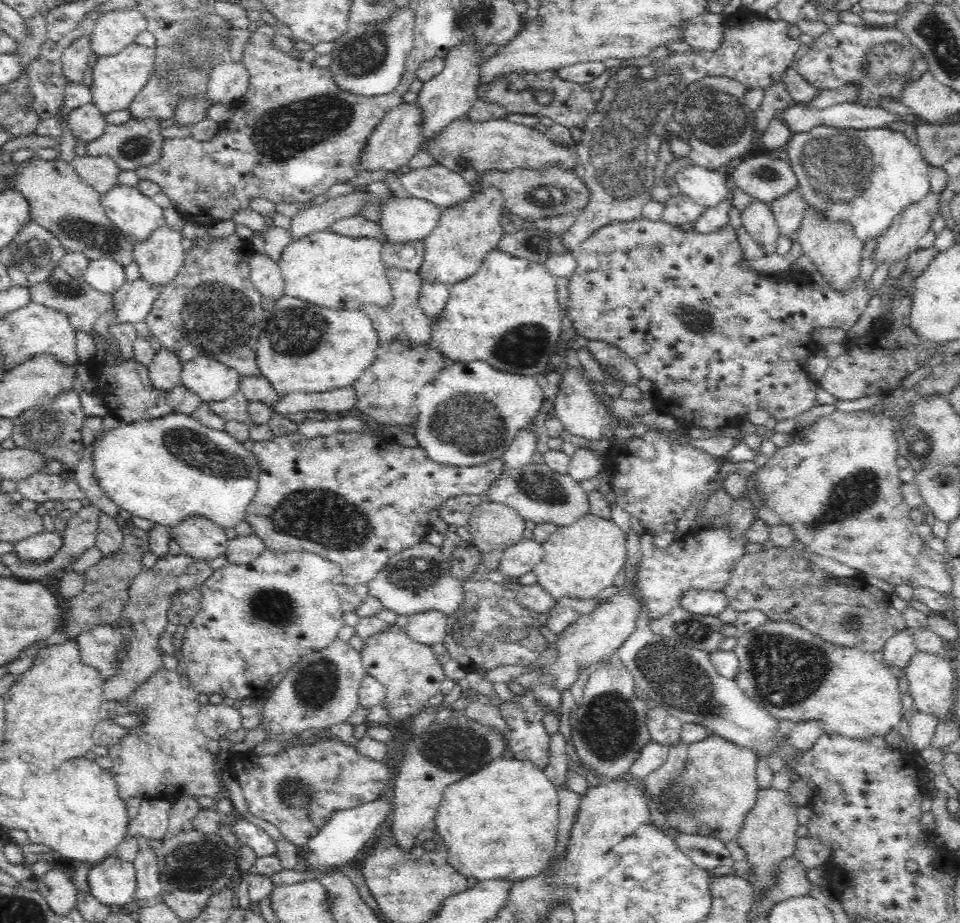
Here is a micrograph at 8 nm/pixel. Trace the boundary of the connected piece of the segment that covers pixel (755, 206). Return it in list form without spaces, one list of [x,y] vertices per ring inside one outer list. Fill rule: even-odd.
[[[762,201],[750,202],[748,208],[741,212],[742,226],[762,245],[766,255],[774,254],[780,231],[770,204]]]

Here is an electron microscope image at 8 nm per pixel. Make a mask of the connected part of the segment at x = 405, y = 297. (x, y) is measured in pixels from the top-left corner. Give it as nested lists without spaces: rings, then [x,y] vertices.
[[[386,268],[386,274],[393,290],[394,302],[386,307],[364,304],[361,308],[372,319],[380,342],[390,343],[394,336],[406,336],[411,346],[429,344],[432,339],[433,320],[419,306],[420,288],[424,282],[420,273],[402,268]]]

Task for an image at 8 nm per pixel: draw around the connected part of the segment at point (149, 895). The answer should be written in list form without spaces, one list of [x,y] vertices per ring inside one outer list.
[[[150,846],[140,848],[133,860],[137,877],[135,898],[142,904],[155,901],[161,895],[159,867],[154,850]]]

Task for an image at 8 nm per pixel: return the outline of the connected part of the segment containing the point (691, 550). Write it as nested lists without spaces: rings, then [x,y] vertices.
[[[730,524],[726,527],[710,528],[686,536],[686,548],[665,548],[654,545],[651,533],[641,536],[641,563],[637,572],[637,586],[641,591],[645,608],[651,620],[658,620],[680,606],[682,596],[689,590],[722,591],[729,583],[735,562],[746,554],[745,536],[740,539],[730,537]]]

